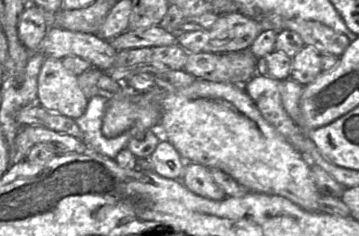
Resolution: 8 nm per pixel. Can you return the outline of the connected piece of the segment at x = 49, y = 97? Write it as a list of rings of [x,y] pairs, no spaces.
[[[47,57],[38,75],[37,103],[50,112],[77,119],[86,111],[88,99],[79,86],[78,77],[67,70],[60,59]]]

